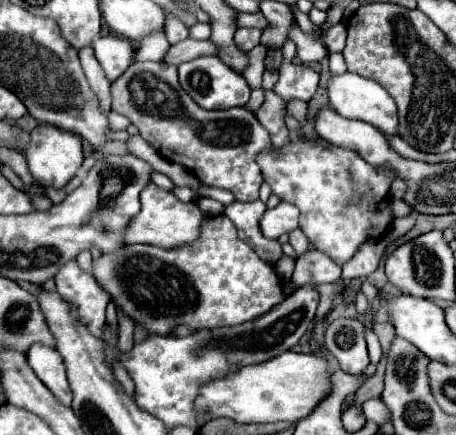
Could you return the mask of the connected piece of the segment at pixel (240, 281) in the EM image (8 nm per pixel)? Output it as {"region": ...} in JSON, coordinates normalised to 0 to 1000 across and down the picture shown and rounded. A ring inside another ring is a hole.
{"region":[[[496,494],[452,503],[421,572],[399,568],[364,577],[333,563],[281,563],[246,586],[224,586],[206,600],[206,637],[228,664],[237,664],[250,697],[263,701],[276,724],[351,770],[373,766],[390,747],[417,747],[421,756],[526,747],[570,729],[623,687],[618,646],[605,637],[596,609],[579,605],[535,554],[522,549],[518,522]]]}

